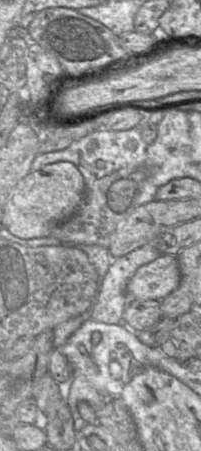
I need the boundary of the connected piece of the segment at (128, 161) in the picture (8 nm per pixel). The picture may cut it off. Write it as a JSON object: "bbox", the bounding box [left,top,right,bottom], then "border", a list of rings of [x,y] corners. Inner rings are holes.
{"bbox":[31,126,167,187],"border":[[[138,126],[124,131],[95,130],[80,140],[73,142],[64,150],[37,154],[31,164],[31,170],[39,170],[44,165],[59,161],[68,161],[78,168],[87,187],[87,185],[91,185],[97,179],[101,179],[123,168],[146,169],[152,166],[152,159],[158,160],[160,155],[167,150],[159,150],[160,144],[160,136],[154,145],[150,146],[151,144],[147,144],[142,139],[141,129]],[[129,140],[137,142],[137,148],[134,151],[126,147],[126,143]]]}

